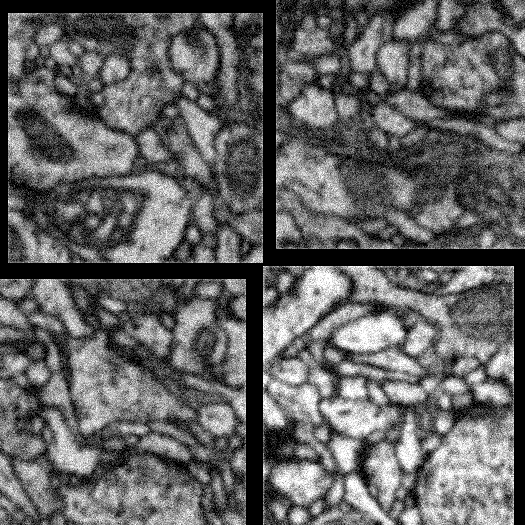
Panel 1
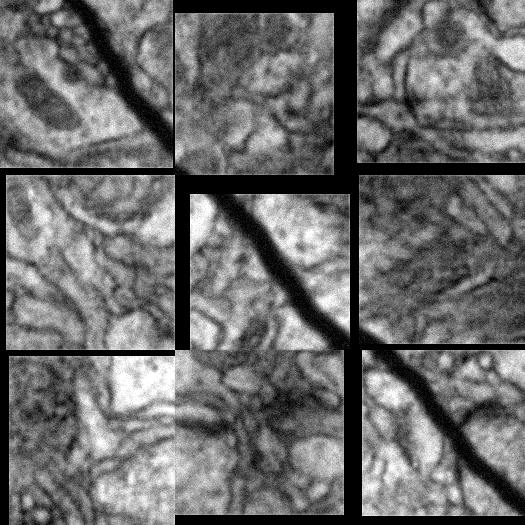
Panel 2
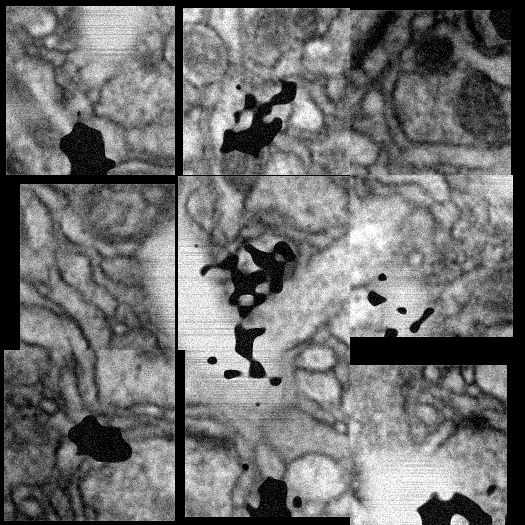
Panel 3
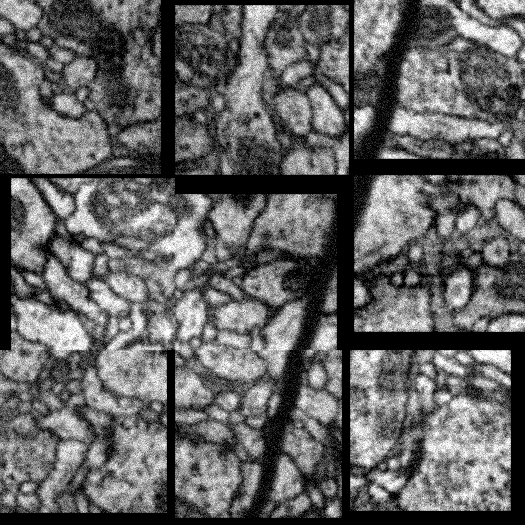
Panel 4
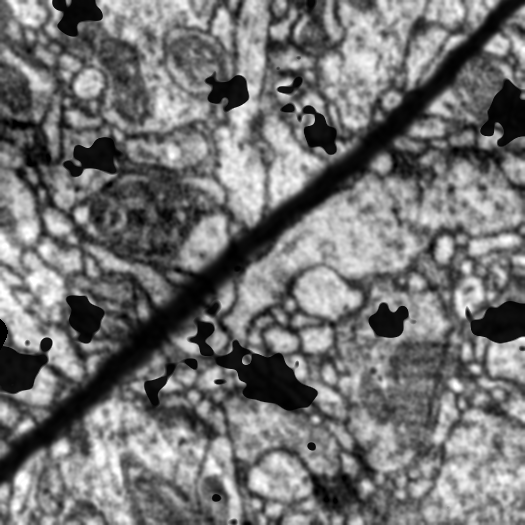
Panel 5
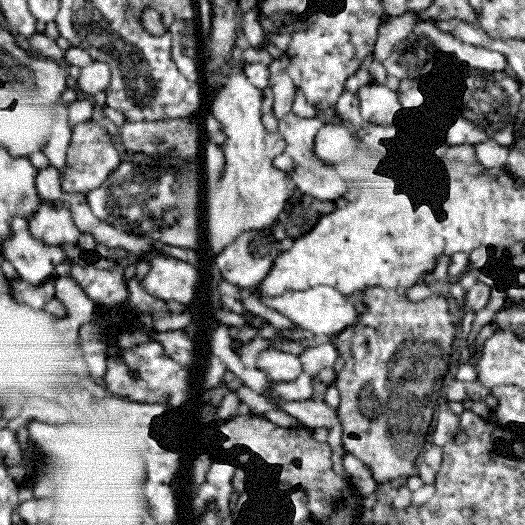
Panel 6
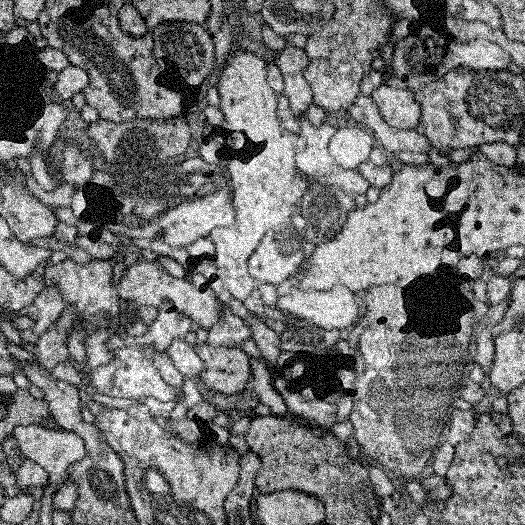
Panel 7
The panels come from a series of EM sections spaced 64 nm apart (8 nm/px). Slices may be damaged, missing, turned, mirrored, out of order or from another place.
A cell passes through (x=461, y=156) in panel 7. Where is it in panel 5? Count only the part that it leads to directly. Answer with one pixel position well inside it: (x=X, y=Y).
(x=465, y=139)

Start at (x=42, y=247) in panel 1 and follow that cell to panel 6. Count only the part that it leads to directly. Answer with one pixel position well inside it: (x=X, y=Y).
(x=8, y=184)

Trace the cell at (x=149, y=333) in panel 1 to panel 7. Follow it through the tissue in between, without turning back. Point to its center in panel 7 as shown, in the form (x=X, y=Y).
(x=185, y=358)

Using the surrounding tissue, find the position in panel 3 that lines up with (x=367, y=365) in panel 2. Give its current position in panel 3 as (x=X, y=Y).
(x=345, y=383)

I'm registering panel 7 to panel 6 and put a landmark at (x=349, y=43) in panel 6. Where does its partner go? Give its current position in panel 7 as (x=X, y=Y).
(x=360, y=43)

